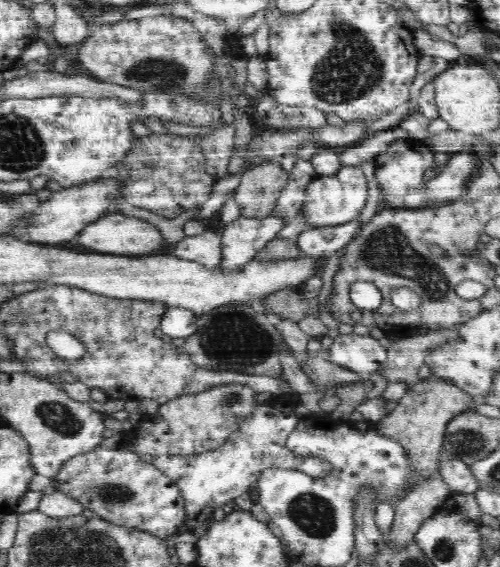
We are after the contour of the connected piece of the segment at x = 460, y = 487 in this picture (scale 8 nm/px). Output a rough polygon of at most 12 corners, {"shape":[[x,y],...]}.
{"shape":[[444,458],[437,474],[452,493],[481,488],[470,466]]}

